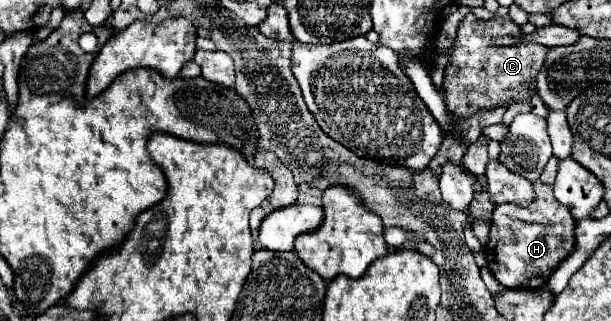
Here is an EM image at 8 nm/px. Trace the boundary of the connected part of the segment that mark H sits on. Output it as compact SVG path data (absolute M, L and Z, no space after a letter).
M540 180L533 183L535 200L527 208L515 204L499 204L493 210L491 240L485 246L487 268L505 288L541 288L547 284L551 272L575 248L575 220L569 208L557 204L553 186Z

